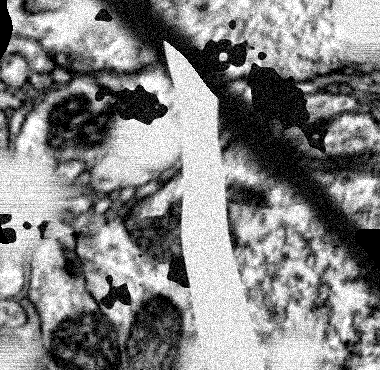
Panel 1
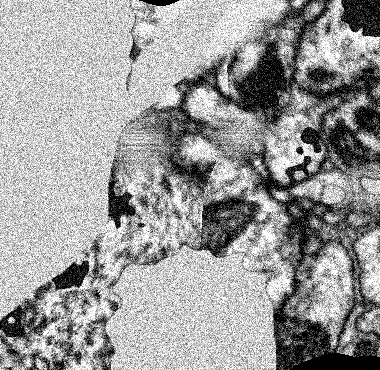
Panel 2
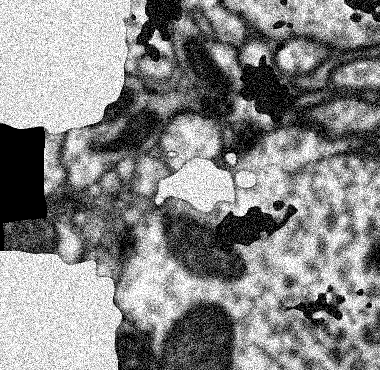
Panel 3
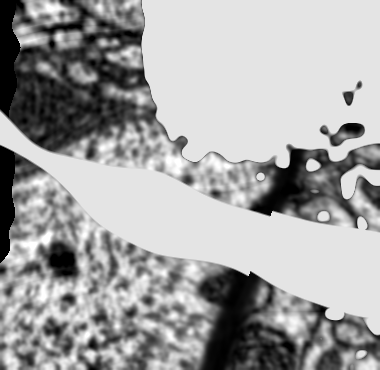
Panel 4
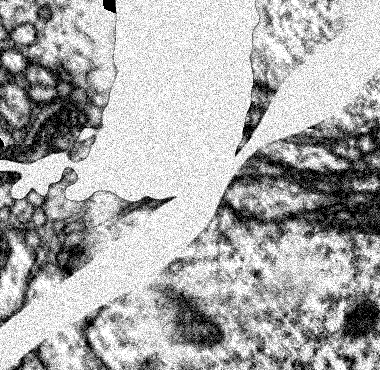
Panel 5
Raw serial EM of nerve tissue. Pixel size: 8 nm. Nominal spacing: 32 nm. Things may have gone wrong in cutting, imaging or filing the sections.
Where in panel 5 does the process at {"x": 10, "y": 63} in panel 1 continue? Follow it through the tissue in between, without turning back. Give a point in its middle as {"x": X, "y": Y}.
{"x": 14, "y": 105}

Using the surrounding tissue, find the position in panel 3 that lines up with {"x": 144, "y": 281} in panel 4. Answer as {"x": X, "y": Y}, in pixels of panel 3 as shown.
{"x": 289, "y": 263}

